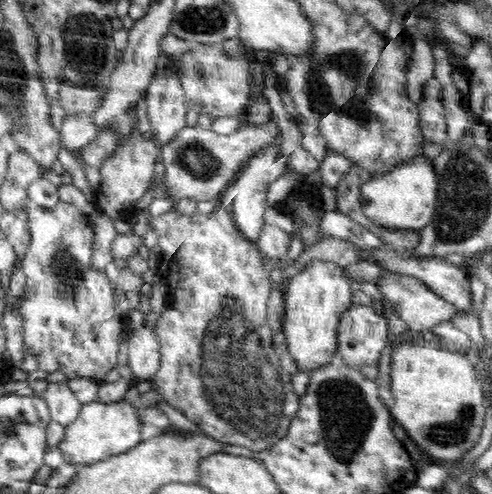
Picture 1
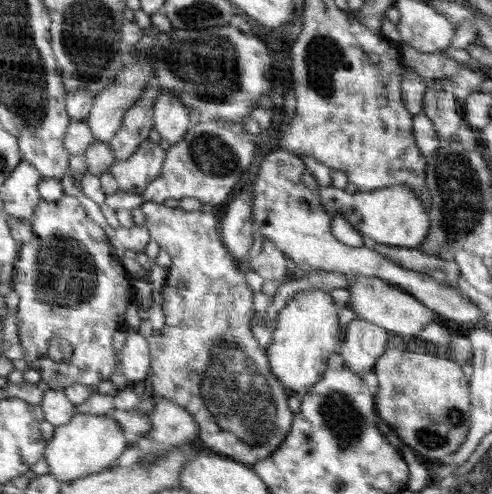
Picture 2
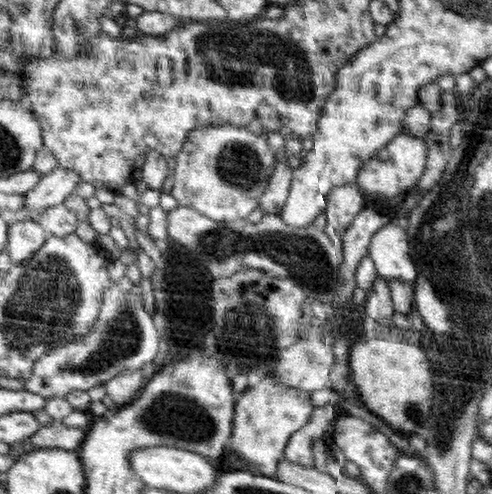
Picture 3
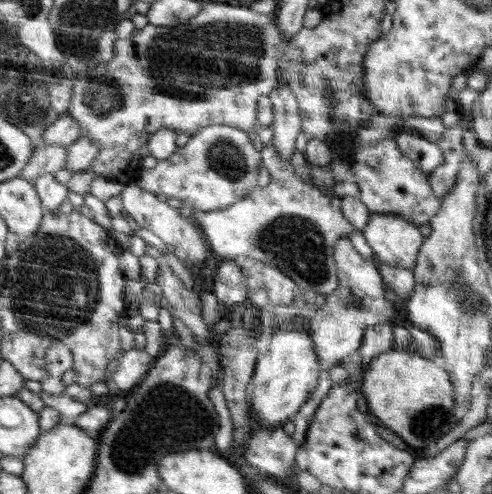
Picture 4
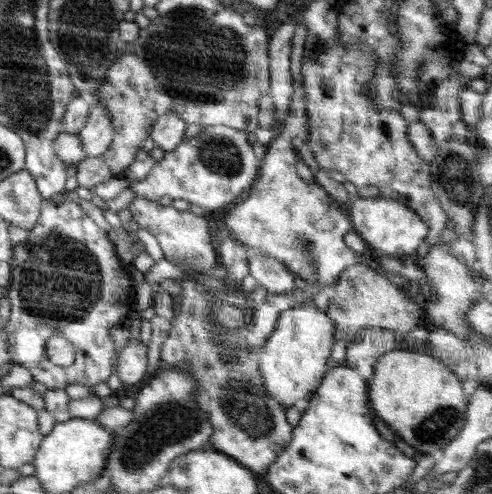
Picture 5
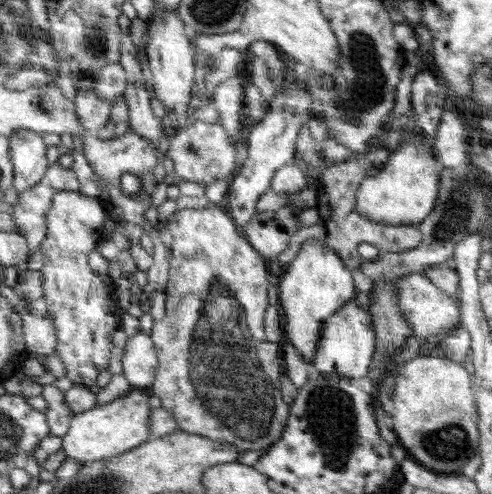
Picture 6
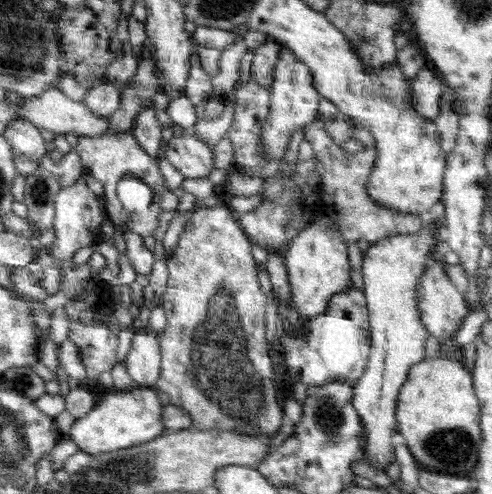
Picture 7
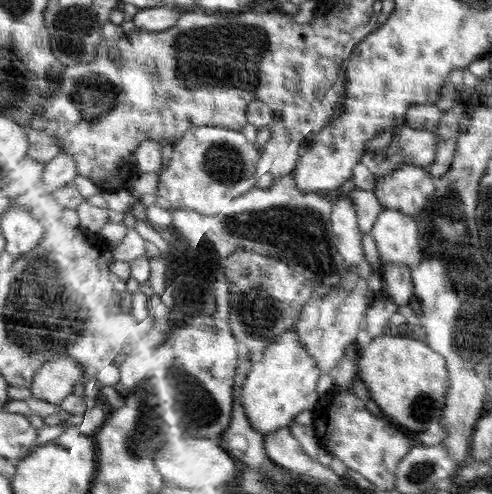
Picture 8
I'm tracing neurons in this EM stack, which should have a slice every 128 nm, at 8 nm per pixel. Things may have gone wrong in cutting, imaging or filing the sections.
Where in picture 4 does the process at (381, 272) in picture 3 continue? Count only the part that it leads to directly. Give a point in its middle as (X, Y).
(396, 242)

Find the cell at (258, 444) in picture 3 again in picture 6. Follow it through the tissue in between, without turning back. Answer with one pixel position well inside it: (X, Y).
(317, 285)

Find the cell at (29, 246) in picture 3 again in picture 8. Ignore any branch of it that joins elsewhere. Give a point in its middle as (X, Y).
(21, 234)

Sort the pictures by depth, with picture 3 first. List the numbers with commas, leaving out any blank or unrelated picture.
3, 8, 4, 5, 2, 1, 6, 7

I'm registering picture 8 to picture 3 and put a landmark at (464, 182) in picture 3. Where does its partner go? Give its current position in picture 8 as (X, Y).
(467, 176)

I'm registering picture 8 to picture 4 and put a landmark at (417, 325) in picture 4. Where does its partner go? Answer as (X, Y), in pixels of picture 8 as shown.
(420, 313)

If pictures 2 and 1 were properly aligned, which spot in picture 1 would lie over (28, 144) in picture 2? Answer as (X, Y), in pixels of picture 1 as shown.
(21, 151)

